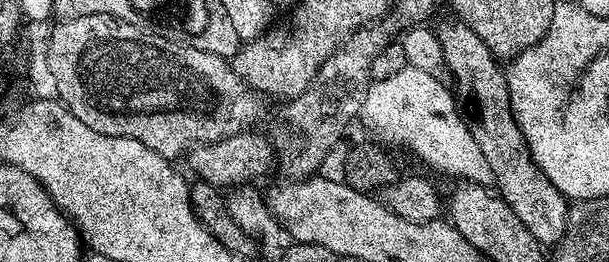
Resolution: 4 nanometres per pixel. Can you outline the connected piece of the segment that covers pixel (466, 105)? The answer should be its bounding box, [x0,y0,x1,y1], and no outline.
[435,16,570,243]

